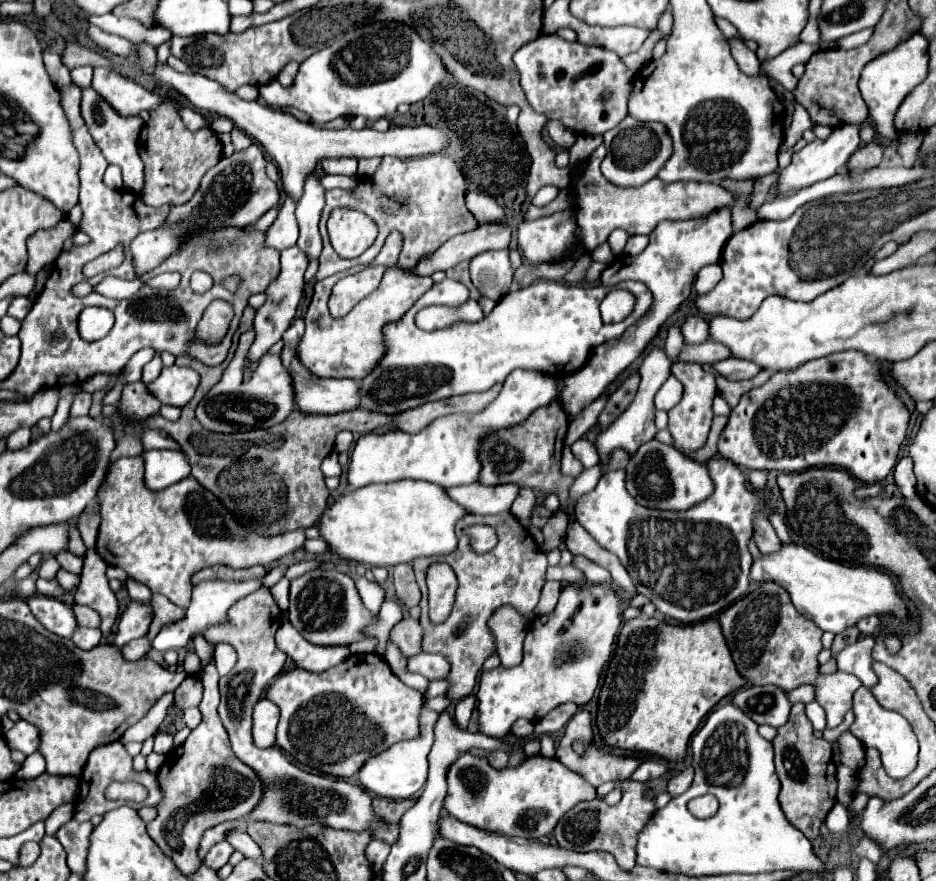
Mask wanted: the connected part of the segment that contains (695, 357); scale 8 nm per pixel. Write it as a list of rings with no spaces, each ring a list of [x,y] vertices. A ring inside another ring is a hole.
[[[717,342],[705,344],[685,344],[677,356],[677,362],[697,362],[697,364],[713,364],[717,360],[729,358],[729,350]]]

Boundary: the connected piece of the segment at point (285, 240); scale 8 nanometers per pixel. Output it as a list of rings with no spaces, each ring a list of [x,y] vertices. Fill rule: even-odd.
[[[289,198],[283,202],[277,220],[269,226],[265,234],[265,248],[273,248],[277,252],[283,252],[289,246],[295,246],[299,236],[297,220],[295,220],[295,202]]]

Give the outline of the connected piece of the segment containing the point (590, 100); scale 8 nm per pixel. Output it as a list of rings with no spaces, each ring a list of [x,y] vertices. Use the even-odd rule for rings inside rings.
[[[547,34],[519,48],[513,60],[531,108],[549,120],[563,122],[575,134],[605,134],[629,114],[627,102],[633,92],[635,72],[625,68],[613,50],[567,42],[555,34]]]

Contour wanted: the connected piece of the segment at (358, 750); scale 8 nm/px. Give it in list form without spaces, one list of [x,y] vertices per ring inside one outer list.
[[[351,654],[345,662],[321,674],[311,674],[295,668],[289,674],[277,676],[277,680],[267,690],[267,698],[275,702],[281,710],[275,744],[289,752],[301,764],[307,764],[323,774],[331,774],[337,778],[349,778],[357,774],[357,770],[371,754],[379,754],[395,742],[419,736],[423,694],[415,688],[405,686],[391,672],[389,664],[377,654]]]

